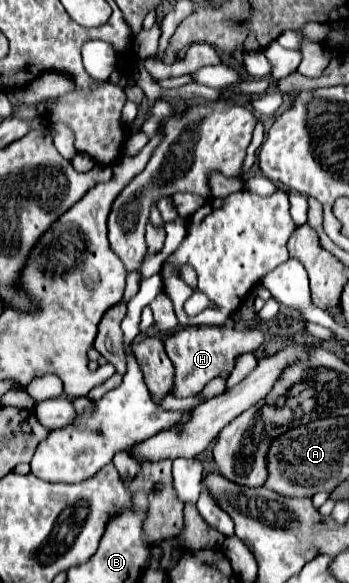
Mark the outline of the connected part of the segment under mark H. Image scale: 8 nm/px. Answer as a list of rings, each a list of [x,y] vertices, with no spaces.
[[[188,326],[180,328],[166,338],[166,352],[176,368],[174,396],[188,398],[200,394],[204,386],[214,378],[228,378],[234,370],[236,358],[242,354],[254,354],[264,344],[264,332],[260,326]]]

